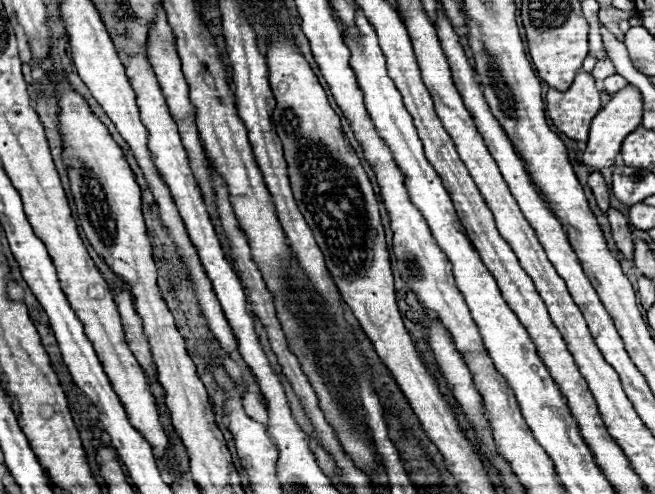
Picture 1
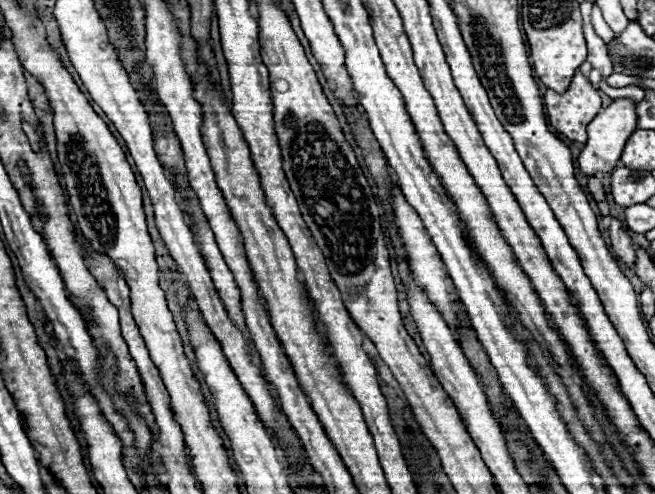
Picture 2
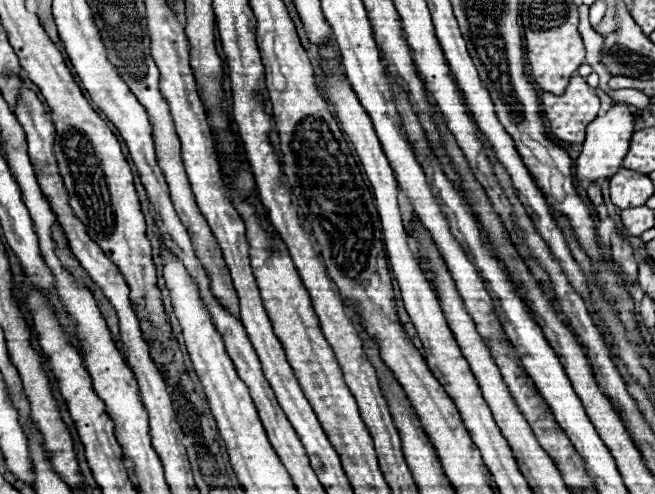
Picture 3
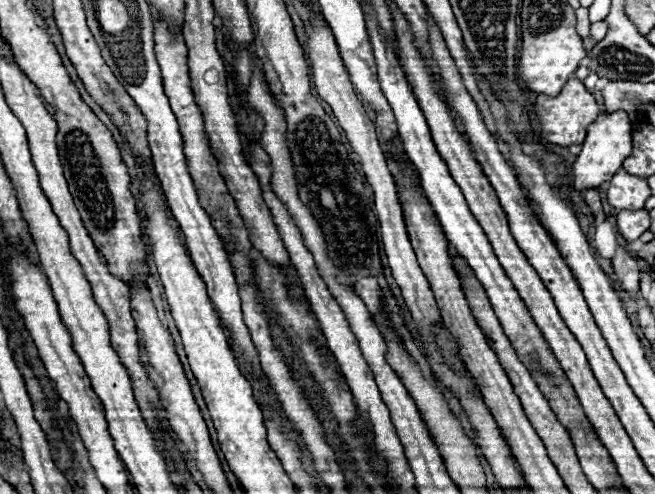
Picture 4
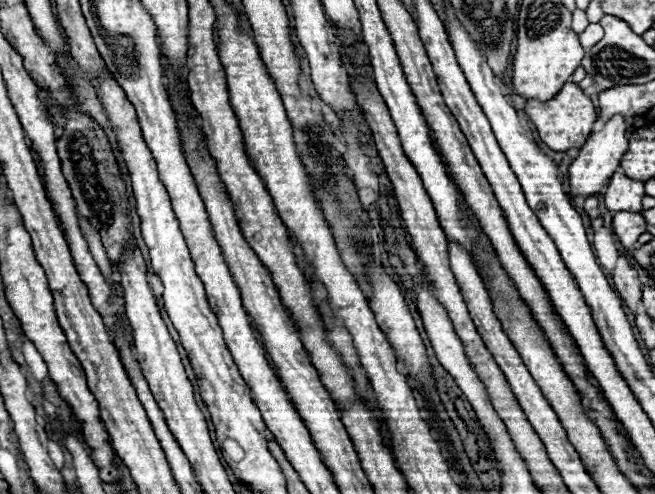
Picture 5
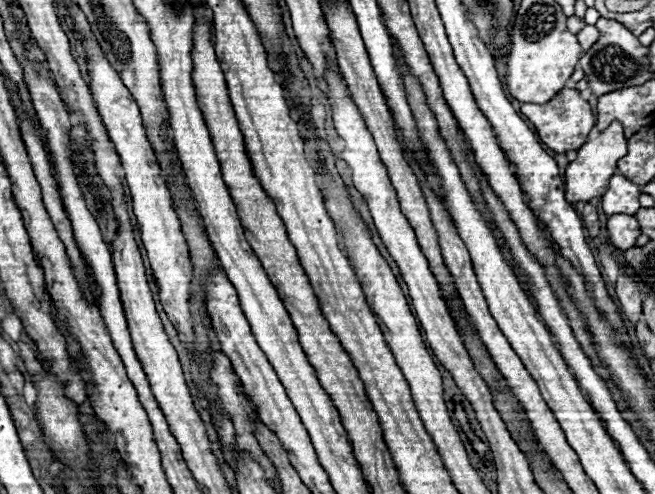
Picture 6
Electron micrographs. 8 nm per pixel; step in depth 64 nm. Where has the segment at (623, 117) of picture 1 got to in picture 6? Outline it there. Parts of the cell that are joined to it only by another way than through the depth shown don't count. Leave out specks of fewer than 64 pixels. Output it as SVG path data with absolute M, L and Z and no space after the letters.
M612 122L598 138L588 140L580 150L578 158L568 164L566 168L566 200L570 206L576 202L590 202L608 190L608 182L616 172L616 162L626 154L626 138L622 132L620 122Z

